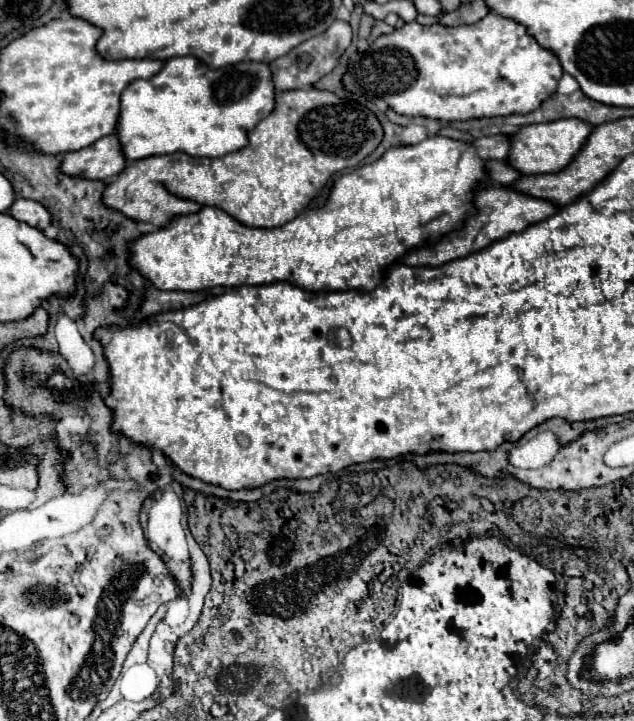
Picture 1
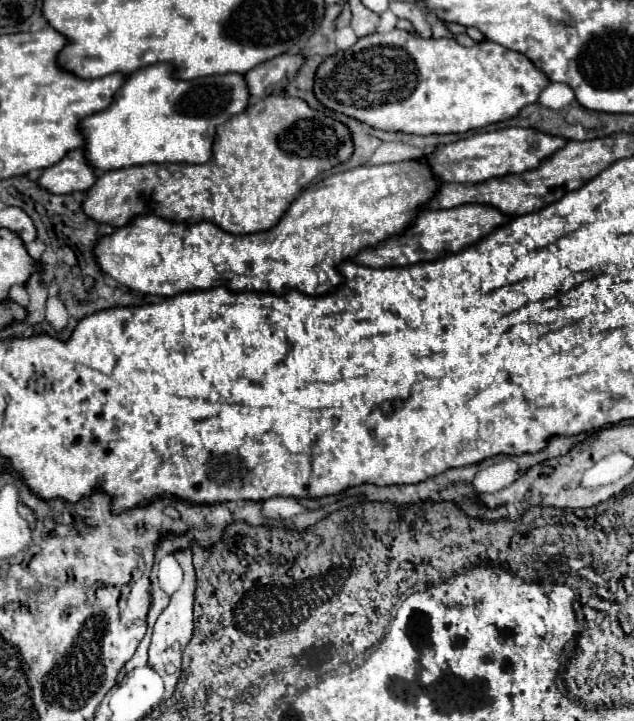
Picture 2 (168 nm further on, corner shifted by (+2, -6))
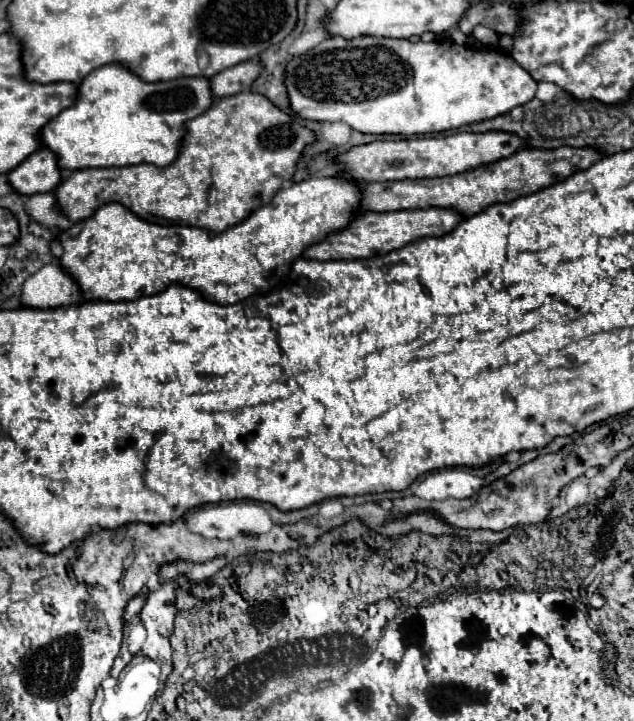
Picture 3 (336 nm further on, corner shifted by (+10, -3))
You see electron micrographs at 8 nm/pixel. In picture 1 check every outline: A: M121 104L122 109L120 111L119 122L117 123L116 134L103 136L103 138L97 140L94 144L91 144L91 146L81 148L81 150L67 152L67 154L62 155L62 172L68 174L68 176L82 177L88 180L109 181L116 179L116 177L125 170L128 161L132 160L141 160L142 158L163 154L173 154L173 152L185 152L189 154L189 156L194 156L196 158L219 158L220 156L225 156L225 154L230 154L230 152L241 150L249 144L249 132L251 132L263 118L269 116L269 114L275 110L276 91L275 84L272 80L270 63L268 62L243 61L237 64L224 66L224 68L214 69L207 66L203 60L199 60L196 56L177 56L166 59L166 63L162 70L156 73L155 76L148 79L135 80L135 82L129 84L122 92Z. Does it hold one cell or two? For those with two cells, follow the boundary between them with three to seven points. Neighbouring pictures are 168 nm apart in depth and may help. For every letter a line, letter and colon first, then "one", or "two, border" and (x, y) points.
A: two, border (116, 134), (122, 148), (122, 153), (128, 160)

